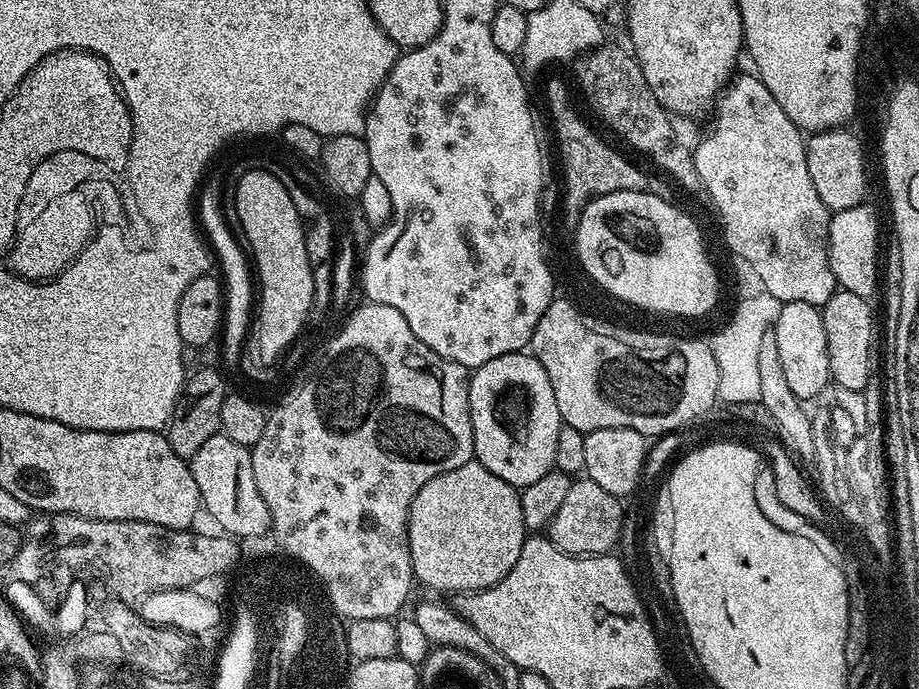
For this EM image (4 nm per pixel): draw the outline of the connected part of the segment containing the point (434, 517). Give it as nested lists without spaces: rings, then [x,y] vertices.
[[[473,458],[455,470],[446,470],[438,478],[430,478],[414,498],[408,511],[408,545],[412,575],[428,588],[436,592],[480,592],[492,588],[518,562],[526,539],[526,529],[522,518],[520,492],[510,482],[502,482],[498,474],[490,474],[486,466]]]

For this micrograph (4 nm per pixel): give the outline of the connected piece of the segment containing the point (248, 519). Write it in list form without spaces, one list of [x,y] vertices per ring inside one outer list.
[[[218,434],[210,438],[194,454],[190,461],[194,482],[198,482],[200,502],[203,511],[212,515],[217,529],[233,538],[240,536],[260,536],[270,528],[266,502],[258,494],[252,469],[252,453],[238,442]]]

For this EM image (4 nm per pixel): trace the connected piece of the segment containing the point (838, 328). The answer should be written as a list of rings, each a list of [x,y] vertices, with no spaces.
[[[837,290],[822,306],[826,346],[830,358],[830,380],[833,385],[848,392],[860,394],[864,391],[867,378],[867,358],[874,344],[872,338],[872,308],[867,299],[858,294]]]

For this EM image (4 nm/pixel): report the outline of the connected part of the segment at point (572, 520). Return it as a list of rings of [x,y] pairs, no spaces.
[[[580,479],[573,483],[570,494],[566,494],[558,509],[558,514],[554,514],[550,525],[550,539],[560,551],[572,556],[602,556],[611,553],[620,536],[620,527],[624,524],[621,501],[614,494],[602,490],[598,482]]]

